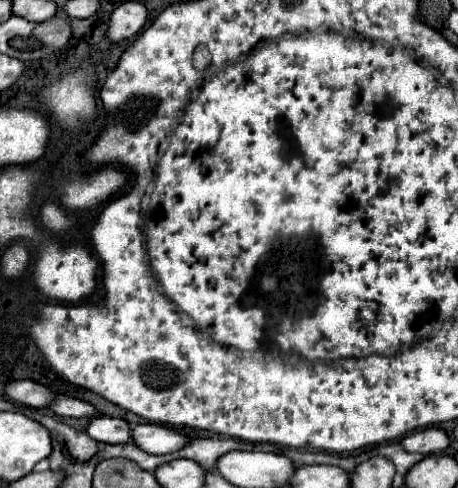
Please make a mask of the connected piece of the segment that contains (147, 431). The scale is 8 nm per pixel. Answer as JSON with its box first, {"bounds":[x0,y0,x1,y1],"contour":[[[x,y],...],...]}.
{"bounds":[132,424,188,454],"contour":[[[138,424],[132,430],[132,442],[148,454],[168,454],[186,446],[188,438],[160,424]]]}

